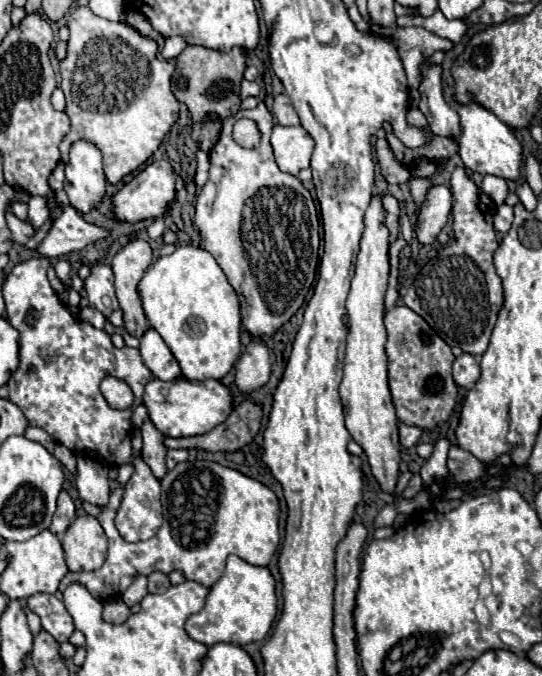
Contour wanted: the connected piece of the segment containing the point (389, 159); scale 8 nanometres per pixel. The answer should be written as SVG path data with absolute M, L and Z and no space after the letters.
M377 140L375 144L377 148L377 158L379 158L379 166L381 166L381 174L385 176L387 182L407 182L411 178L409 168L403 168L403 164L399 164L395 160L395 156L391 156L391 148L385 140Z

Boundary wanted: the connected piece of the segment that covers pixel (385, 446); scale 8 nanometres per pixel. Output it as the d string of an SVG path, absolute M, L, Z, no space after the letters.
M373 196L365 210L365 230L361 236L361 248L355 260L355 274L351 278L351 292L347 296L349 336L345 352L345 376L339 386L341 404L345 412L345 426L351 438L363 448L369 458L373 476L381 488L393 494L399 476L399 436L397 416L387 386L387 356L385 342L387 332L383 326L383 298L389 278L389 230L385 226L385 208L381 196Z

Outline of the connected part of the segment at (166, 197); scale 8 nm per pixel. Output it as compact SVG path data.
M155 160L111 198L111 210L119 222L127 222L131 218L131 224L135 224L141 220L159 218L165 212L167 202L171 202L173 198L175 198L175 172L167 160Z

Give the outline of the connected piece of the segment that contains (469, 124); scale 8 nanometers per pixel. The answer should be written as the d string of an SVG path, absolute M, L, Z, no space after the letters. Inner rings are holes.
M475 102L461 106L459 116L463 128L463 134L459 138L459 156L463 164L479 174L493 174L505 180L519 180L523 164L523 146L515 138L513 130L505 122L501 122L493 112L485 110Z

